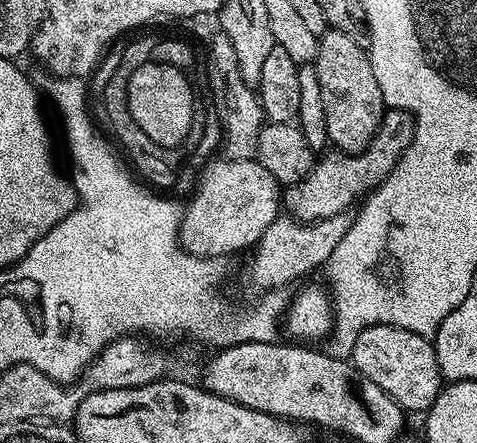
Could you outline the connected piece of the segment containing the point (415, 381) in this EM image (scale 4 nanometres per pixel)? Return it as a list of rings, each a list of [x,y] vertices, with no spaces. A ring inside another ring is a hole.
[[[370,326],[357,336],[350,361],[377,388],[381,388],[404,411],[419,410],[425,412],[437,400],[445,379],[435,355],[435,347],[431,338],[423,338],[417,332],[409,332],[396,326]]]

